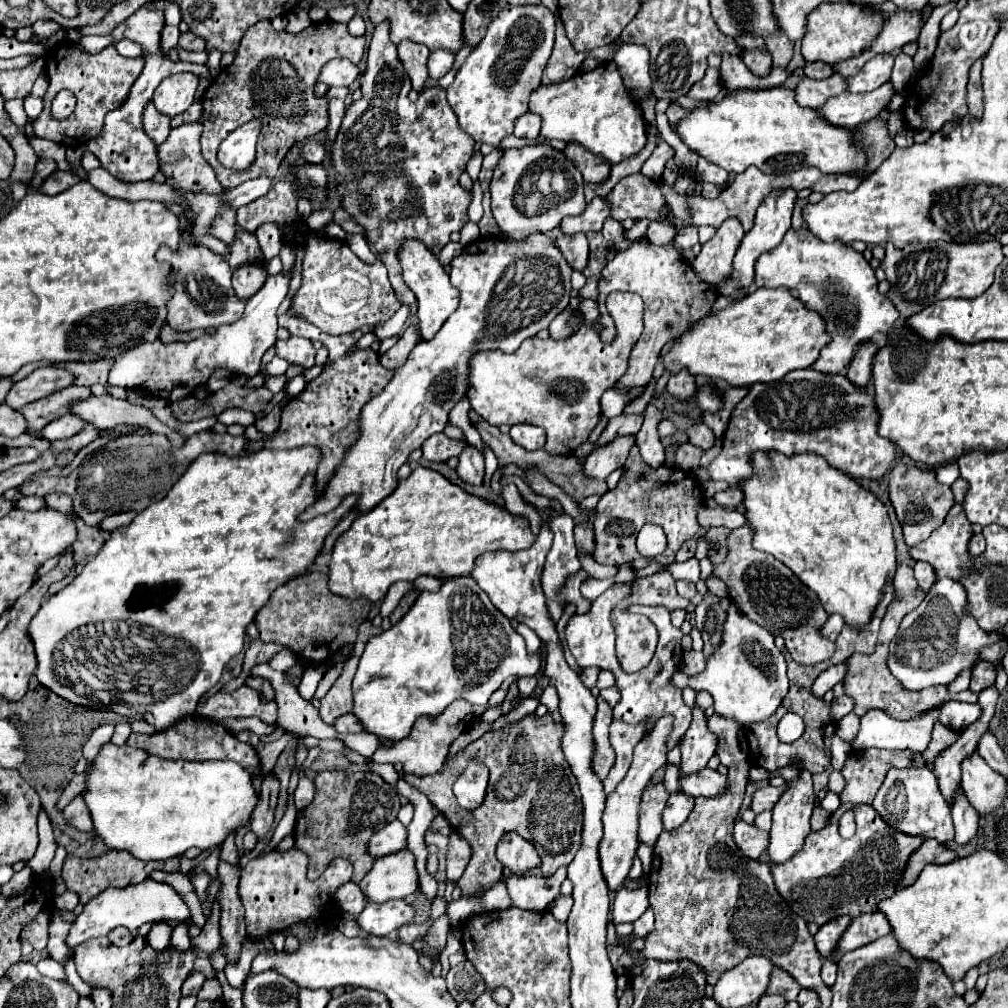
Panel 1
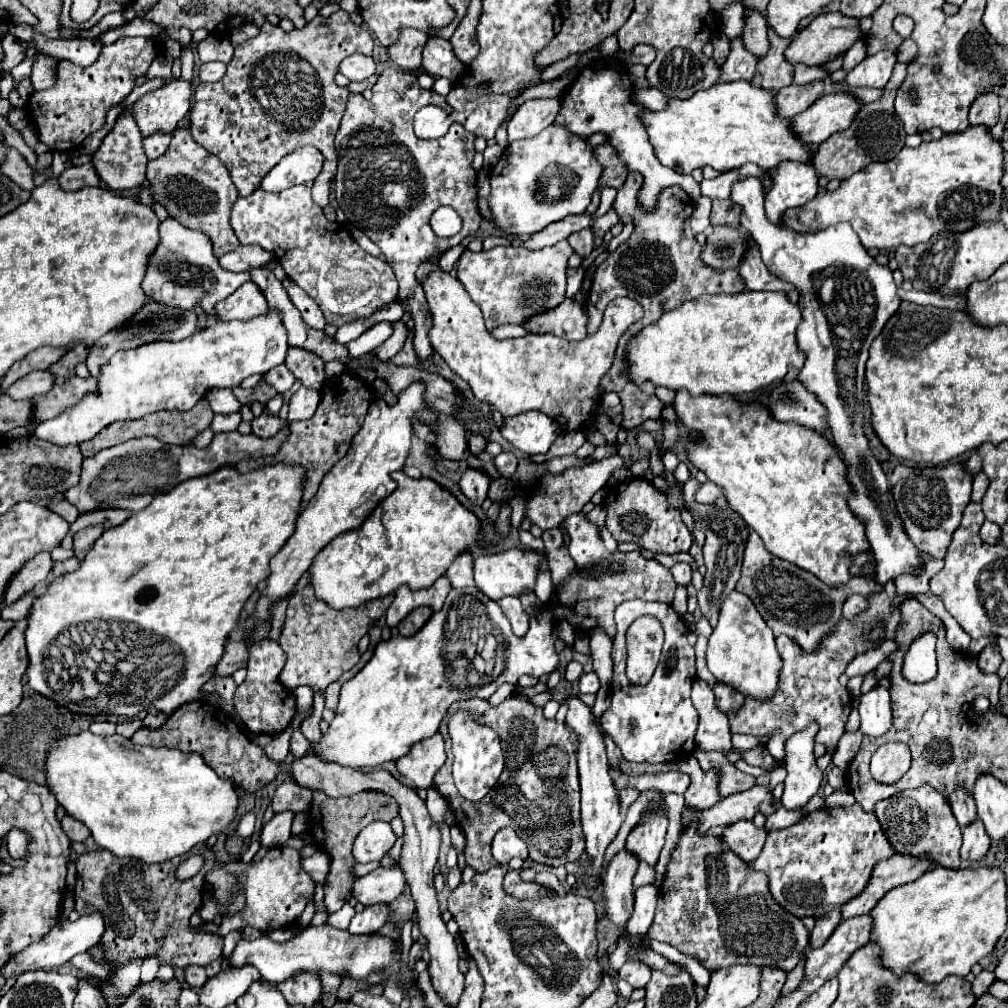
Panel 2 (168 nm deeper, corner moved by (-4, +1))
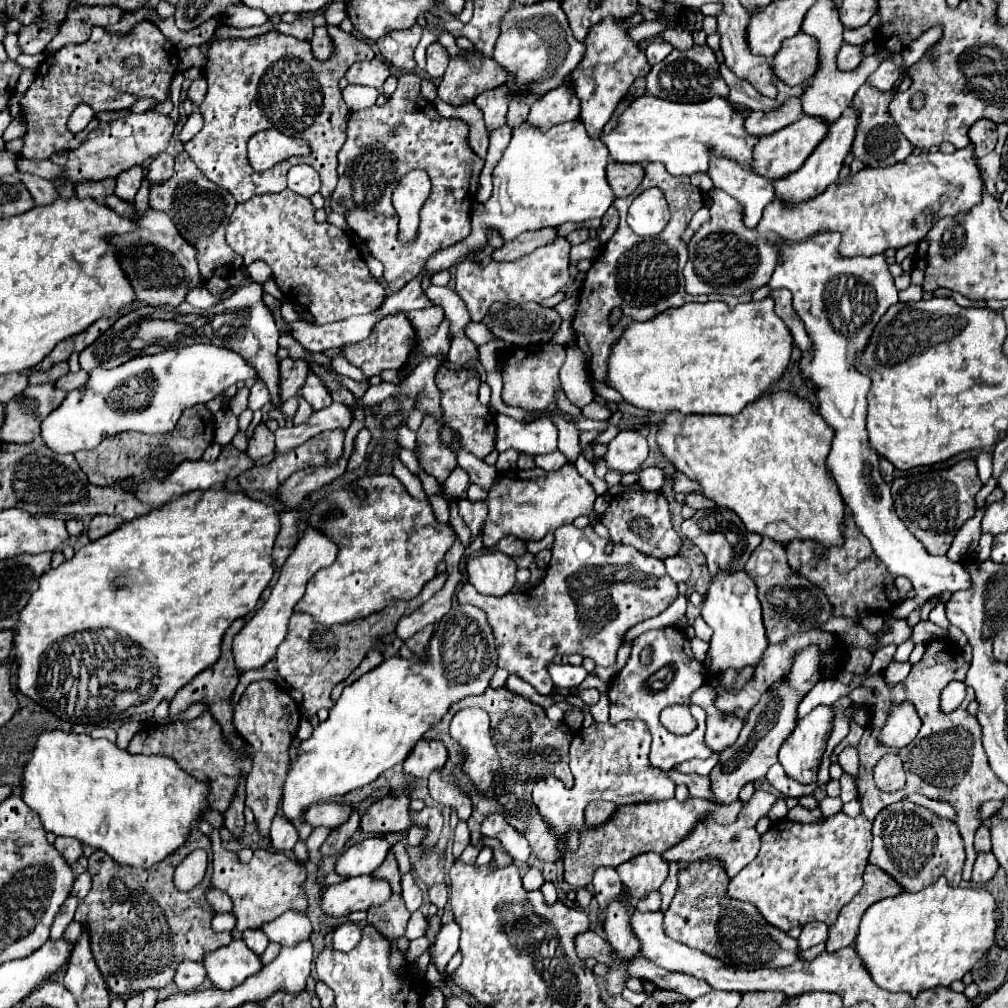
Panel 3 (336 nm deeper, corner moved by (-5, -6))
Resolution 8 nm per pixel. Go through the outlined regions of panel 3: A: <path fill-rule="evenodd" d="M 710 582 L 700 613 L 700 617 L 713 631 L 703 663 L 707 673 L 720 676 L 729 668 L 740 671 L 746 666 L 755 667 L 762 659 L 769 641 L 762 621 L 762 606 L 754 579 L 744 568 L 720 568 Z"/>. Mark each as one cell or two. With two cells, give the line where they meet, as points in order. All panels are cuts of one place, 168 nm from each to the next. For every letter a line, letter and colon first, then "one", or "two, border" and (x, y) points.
A: one

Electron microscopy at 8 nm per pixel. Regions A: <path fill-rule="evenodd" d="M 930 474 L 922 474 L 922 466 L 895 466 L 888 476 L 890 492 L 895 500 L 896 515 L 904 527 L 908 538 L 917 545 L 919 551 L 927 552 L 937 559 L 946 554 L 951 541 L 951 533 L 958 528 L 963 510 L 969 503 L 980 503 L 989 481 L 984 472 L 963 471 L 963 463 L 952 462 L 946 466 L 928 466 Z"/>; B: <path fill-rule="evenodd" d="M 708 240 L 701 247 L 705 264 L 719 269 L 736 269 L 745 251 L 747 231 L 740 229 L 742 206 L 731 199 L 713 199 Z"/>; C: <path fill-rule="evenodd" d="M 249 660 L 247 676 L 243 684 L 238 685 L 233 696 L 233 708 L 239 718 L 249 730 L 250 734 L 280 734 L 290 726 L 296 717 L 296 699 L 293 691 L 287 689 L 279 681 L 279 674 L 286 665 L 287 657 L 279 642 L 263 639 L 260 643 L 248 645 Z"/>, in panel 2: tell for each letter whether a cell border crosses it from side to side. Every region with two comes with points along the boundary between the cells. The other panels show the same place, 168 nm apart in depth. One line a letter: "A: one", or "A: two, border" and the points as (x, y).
A: two, border (973, 473), (970, 493), (971, 502)
B: two, border (711, 227), (714, 225), (726, 225), (739, 228)
C: one

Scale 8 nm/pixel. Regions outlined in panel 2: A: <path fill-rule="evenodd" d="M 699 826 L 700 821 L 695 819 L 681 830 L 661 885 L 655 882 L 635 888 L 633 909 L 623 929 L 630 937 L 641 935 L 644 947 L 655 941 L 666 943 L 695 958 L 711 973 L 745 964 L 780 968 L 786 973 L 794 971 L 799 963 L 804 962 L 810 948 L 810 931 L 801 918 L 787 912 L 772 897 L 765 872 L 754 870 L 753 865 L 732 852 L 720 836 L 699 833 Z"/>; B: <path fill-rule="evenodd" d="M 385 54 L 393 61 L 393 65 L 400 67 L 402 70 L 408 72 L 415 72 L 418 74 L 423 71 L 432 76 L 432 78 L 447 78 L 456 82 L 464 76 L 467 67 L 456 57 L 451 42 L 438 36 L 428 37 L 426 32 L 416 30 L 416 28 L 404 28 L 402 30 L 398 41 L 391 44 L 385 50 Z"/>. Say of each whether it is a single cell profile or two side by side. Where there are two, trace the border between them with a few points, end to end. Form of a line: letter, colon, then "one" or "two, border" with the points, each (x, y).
A: two, border (659, 885), (652, 921), (642, 938)
B: two, border (429, 37), (422, 50), (420, 67), (422, 70)

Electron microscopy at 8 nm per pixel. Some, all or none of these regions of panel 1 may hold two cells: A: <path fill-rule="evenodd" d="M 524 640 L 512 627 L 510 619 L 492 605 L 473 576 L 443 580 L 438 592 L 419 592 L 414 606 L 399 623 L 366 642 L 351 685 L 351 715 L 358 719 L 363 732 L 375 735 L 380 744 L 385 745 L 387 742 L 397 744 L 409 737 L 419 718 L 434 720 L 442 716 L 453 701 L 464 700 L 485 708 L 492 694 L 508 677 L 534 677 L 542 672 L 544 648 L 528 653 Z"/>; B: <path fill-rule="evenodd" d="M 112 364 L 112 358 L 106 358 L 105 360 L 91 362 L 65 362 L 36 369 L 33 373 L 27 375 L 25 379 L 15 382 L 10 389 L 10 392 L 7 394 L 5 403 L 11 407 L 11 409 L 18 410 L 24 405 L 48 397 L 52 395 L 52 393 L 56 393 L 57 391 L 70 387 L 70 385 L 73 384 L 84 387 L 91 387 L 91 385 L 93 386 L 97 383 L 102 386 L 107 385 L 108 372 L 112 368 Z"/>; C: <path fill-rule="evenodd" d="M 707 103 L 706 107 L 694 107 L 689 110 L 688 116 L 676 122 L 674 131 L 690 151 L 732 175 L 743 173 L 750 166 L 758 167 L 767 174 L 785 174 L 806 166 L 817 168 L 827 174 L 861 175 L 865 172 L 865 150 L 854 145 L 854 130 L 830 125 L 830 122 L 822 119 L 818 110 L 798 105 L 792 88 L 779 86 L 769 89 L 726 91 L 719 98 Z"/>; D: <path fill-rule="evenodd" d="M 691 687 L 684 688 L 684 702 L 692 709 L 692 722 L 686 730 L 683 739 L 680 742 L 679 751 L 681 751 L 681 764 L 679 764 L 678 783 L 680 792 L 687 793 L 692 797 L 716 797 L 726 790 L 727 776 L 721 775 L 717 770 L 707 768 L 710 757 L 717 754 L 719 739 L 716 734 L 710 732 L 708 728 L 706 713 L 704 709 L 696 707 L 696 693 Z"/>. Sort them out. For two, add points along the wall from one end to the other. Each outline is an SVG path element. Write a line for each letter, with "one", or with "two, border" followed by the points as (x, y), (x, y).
A: one
B: two, border (55, 365), (68, 370), (73, 375), (73, 383)
C: one
D: two, border (706, 768), (698, 769), (695, 772), (679, 772)

